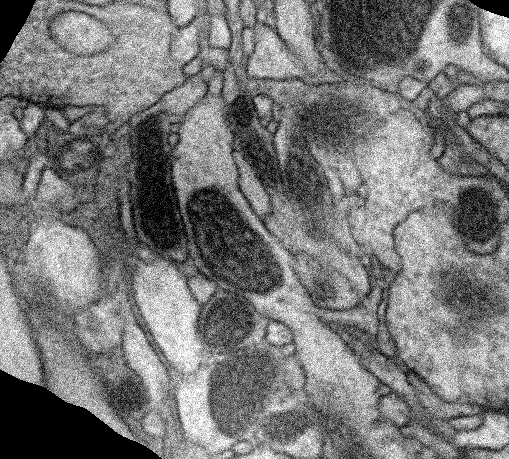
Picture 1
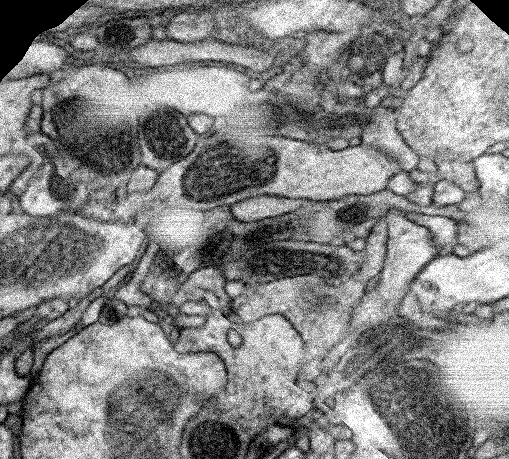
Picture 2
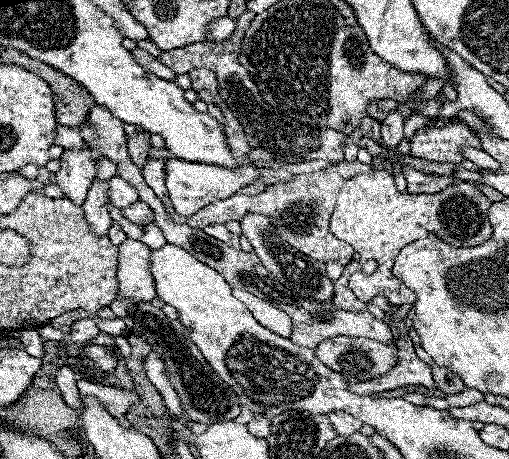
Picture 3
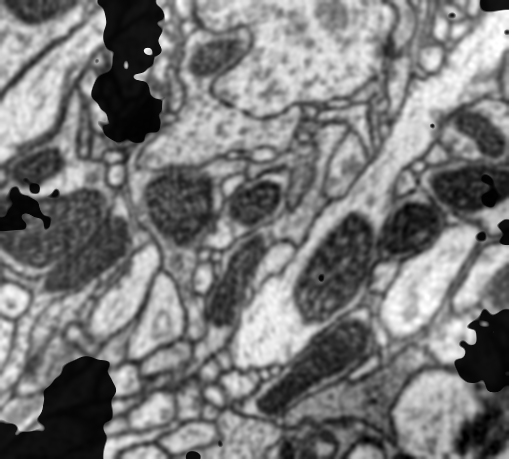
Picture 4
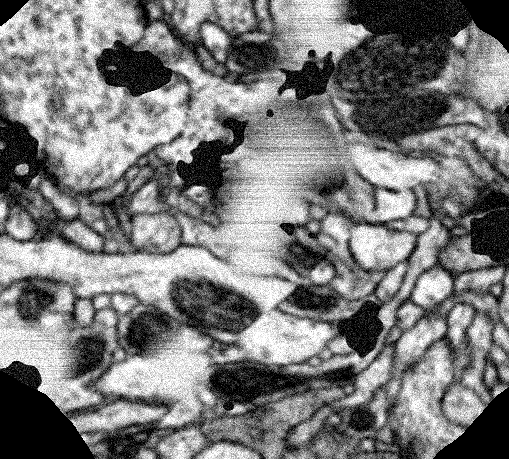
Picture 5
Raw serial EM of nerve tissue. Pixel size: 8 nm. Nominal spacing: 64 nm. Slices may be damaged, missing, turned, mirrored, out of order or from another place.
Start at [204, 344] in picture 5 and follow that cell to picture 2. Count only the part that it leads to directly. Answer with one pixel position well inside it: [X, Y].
[199, 122]

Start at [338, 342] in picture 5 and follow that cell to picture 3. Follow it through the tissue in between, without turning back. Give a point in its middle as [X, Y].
[134, 275]

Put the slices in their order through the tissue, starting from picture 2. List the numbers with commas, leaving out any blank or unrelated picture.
2, 3, 1, 4, 5

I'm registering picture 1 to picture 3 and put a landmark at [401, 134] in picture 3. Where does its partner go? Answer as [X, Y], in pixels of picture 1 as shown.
[465, 107]

